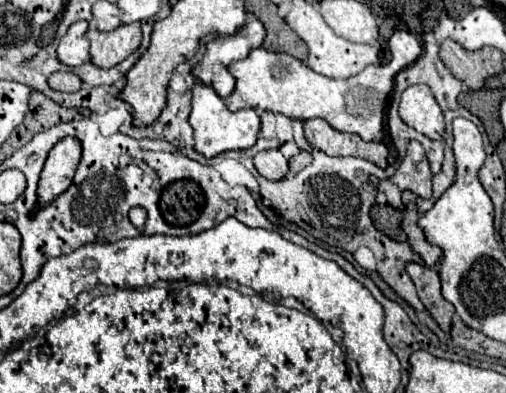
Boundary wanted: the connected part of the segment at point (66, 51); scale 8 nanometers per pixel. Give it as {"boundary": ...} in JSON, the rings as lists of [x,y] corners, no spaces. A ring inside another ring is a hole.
{"boundary":[[[76,21],[68,33],[62,37],[60,45],[58,45],[58,59],[70,67],[76,65],[84,65],[86,61],[90,61],[90,53],[88,53],[88,39],[86,39],[86,31],[88,31],[88,23],[86,21]]]}

